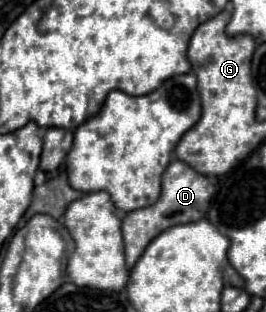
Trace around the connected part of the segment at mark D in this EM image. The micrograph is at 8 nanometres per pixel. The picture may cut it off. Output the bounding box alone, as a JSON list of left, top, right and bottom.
[123,160,215,272]

